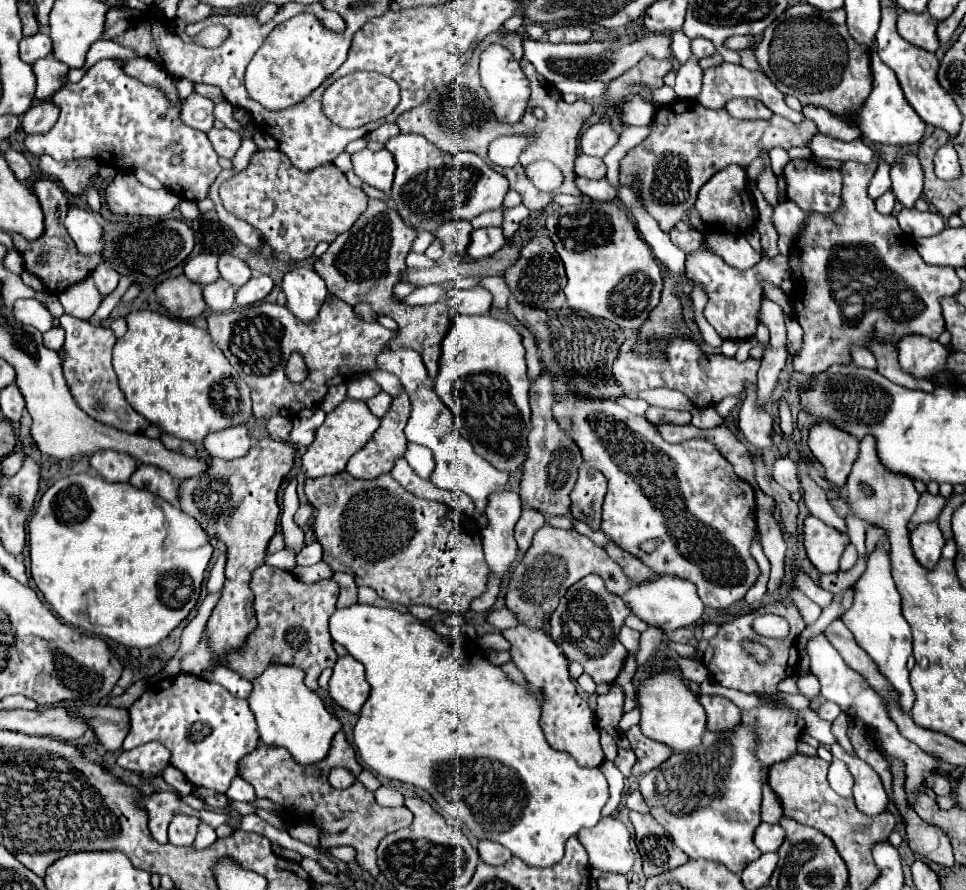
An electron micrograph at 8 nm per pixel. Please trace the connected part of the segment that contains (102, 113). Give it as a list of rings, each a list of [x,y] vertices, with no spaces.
[[[118,60],[96,62],[80,82],[66,84],[52,96],[52,104],[60,108],[58,122],[46,134],[26,134],[24,146],[34,156],[52,156],[54,160],[74,160],[74,158],[96,158],[104,166],[112,166],[122,172],[132,172],[132,168],[142,168],[154,174],[166,188],[184,200],[204,200],[208,196],[210,184],[220,174],[218,154],[214,152],[210,140],[204,132],[186,126],[180,120],[182,104],[172,104],[168,96],[156,86],[146,86],[128,78],[122,72]]]

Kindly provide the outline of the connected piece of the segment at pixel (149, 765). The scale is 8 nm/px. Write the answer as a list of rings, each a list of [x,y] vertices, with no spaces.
[[[148,742],[130,752],[122,752],[116,762],[126,770],[136,770],[150,778],[154,774],[160,774],[166,768],[166,764],[170,764],[170,754],[168,748],[164,748],[162,744]]]

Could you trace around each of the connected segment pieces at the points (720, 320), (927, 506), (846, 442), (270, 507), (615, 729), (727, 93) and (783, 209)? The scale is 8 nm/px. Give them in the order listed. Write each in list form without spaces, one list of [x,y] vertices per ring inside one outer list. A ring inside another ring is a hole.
[[[696,250],[686,254],[684,276],[686,284],[682,284],[682,296],[686,302],[692,302],[690,294],[694,286],[702,288],[708,294],[708,304],[704,308],[704,318],[714,326],[714,330],[724,340],[746,340],[756,334],[758,326],[758,310],[760,310],[760,296],[762,296],[762,280],[770,280],[779,287],[784,278],[791,276],[789,257],[779,254],[773,259],[764,257],[760,266],[748,270],[738,270],[726,264],[718,254],[710,250]]]
[[[924,492],[920,498],[920,504],[918,504],[918,510],[910,520],[910,530],[914,530],[918,524],[924,524],[924,522],[936,522],[946,502],[948,500],[940,494],[932,496],[930,492]]]
[[[830,420],[810,426],[808,446],[816,460],[826,468],[826,480],[844,486],[858,454],[856,436],[840,430]]]
[[[262,438],[256,448],[238,460],[224,462],[220,458],[210,460],[210,468],[180,484],[180,508],[196,518],[206,534],[218,536],[228,548],[226,562],[226,582],[222,598],[212,610],[206,624],[206,638],[212,654],[216,658],[226,658],[228,654],[240,650],[248,640],[250,632],[256,630],[256,614],[252,610],[252,590],[248,586],[252,570],[264,564],[266,548],[270,538],[276,534],[278,524],[278,500],[276,492],[282,478],[294,466],[296,448],[286,440]]]
[[[610,684],[610,690],[606,694],[598,694],[596,720],[598,720],[598,726],[616,740],[618,748],[630,750],[630,742],[618,726],[624,714],[624,698],[626,698],[624,690],[618,684]]]
[[[722,62],[716,68],[708,68],[704,72],[704,86],[702,86],[702,92],[696,98],[696,102],[700,102],[702,106],[708,106],[708,108],[724,108],[724,104],[728,100],[732,100],[732,98],[758,98],[774,114],[784,116],[784,118],[788,118],[794,124],[800,124],[804,120],[802,112],[796,112],[796,110],[786,106],[782,92],[770,82],[770,78],[766,78],[766,74],[750,72],[744,66],[732,66],[732,64],[726,64],[726,62]]]
[[[788,200],[784,204],[778,204],[772,214],[772,224],[778,234],[786,234],[790,240],[796,240],[800,236],[800,232],[804,230],[804,220],[806,214],[800,212],[800,208]]]

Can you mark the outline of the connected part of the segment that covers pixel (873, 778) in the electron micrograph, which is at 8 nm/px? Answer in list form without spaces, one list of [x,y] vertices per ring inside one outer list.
[[[832,744],[832,754],[846,762],[848,770],[854,778],[854,800],[858,810],[864,814],[880,814],[880,810],[886,810],[888,806],[888,794],[882,786],[880,776],[876,770],[872,770],[864,760],[858,756],[846,752],[840,744]]]

